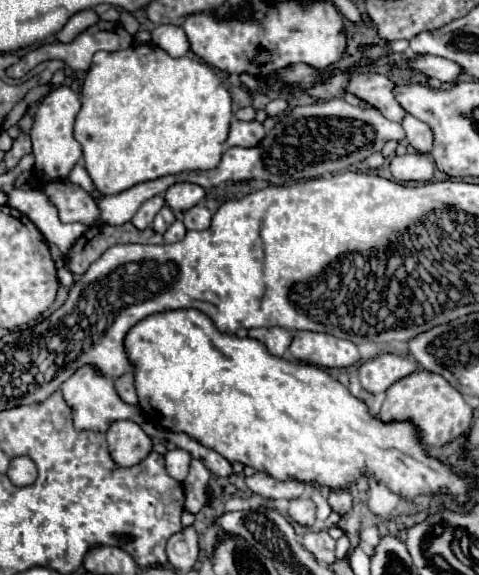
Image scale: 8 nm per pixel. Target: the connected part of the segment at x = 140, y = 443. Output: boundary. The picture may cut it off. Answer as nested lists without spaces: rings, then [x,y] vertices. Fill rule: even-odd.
[[[114,421],[106,435],[110,455],[122,467],[136,465],[142,457],[146,457],[146,453],[152,451],[152,439],[134,421]]]

